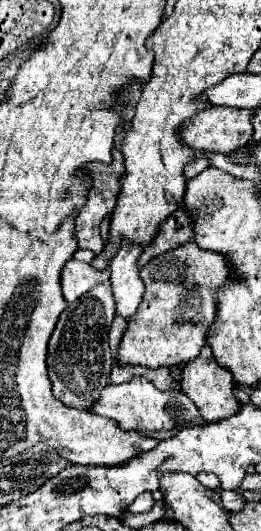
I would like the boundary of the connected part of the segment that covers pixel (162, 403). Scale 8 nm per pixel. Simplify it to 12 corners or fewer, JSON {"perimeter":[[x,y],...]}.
{"perimeter":[[146,378],[108,384],[88,410],[122,430],[172,430],[198,418],[186,394]]}

